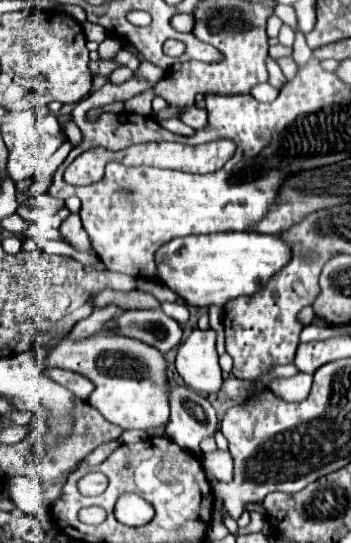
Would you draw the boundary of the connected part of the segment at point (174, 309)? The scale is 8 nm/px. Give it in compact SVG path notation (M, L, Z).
M165 302L161 308L163 308L163 312L167 316L171 316L173 320L177 320L181 326L187 324L187 320L189 320L189 308L187 308L187 304L183 304L183 302Z

